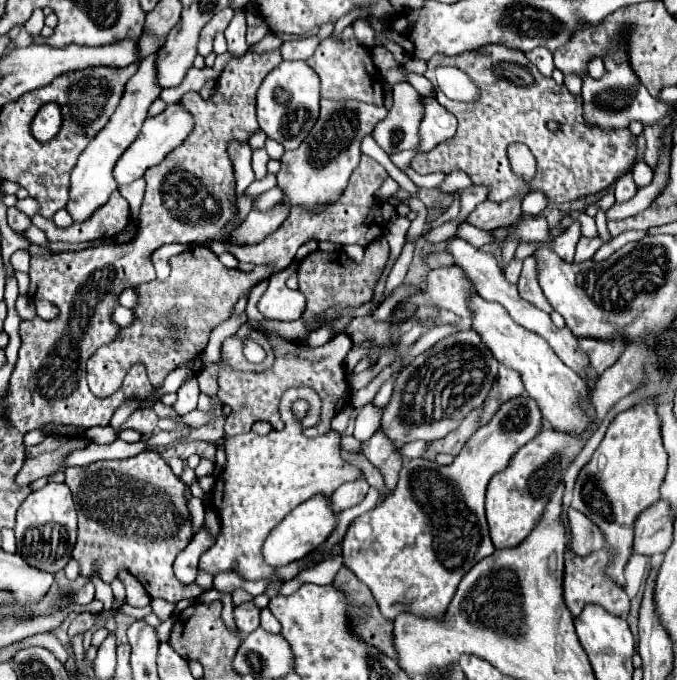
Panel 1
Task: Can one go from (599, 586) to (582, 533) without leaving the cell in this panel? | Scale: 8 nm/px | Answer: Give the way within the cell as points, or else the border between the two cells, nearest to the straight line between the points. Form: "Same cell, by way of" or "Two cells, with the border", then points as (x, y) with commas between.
Two cells, with the border (569, 543), (571, 549), (575, 553), (577, 553), (578, 556), (589, 555), (589, 553), (594, 553), (595, 551), (600, 551), (601, 549), (607, 547)

